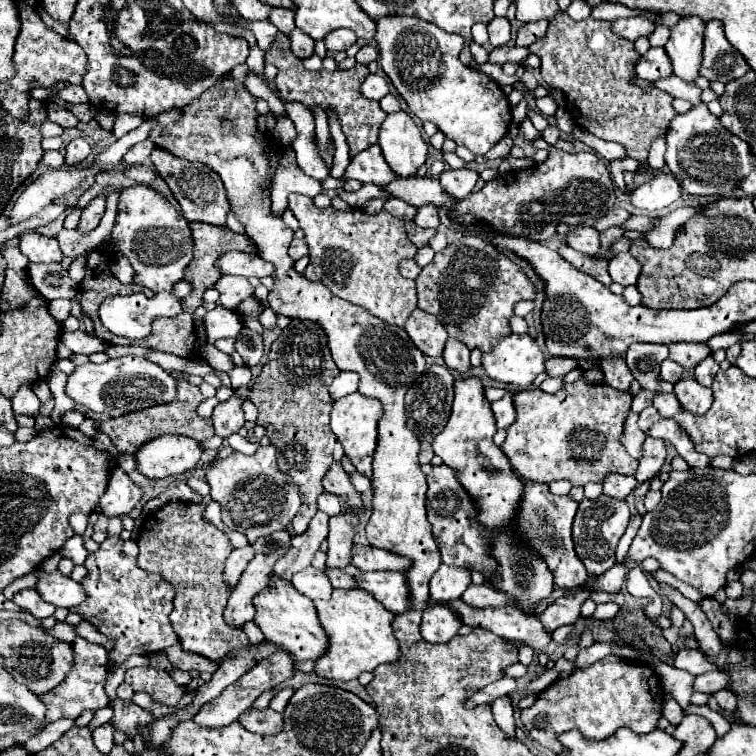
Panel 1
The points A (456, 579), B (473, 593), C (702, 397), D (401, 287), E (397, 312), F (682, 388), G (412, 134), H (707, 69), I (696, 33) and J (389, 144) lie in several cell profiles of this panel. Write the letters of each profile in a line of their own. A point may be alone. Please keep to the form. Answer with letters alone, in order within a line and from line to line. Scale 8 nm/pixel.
A
B
C F
D E
G J
H
I

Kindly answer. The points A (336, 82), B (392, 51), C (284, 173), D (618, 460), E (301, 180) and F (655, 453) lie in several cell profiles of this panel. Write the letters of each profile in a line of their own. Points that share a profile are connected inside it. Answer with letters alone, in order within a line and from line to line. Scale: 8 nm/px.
A
B
C E
D
F

